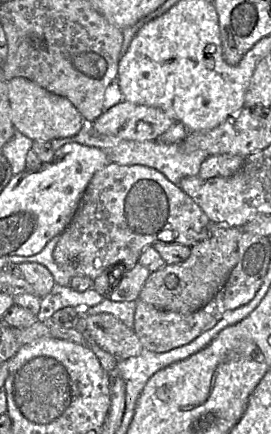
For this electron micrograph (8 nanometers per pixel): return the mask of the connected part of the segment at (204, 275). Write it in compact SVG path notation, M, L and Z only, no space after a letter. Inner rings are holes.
M211 222L207 236L192 245L189 257L180 263L166 264L150 273L139 299L156 309L189 314L206 306L221 290L238 261L241 228Z

